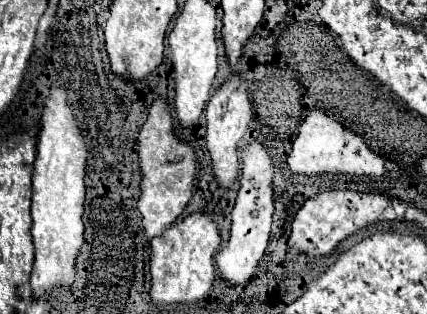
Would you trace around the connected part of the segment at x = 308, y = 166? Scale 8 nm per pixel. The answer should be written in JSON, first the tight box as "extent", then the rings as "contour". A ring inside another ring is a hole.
{"extent":[287,107,399,177],"contour":[[[319,107],[311,109],[309,115],[305,115],[305,119],[299,127],[299,135],[293,141],[293,151],[287,157],[287,165],[293,173],[305,173],[305,175],[340,173],[351,176],[380,177],[387,171],[391,171],[390,177],[399,177],[399,174],[393,171],[393,167],[389,167],[389,163],[385,163],[385,159],[381,159],[381,155],[373,155],[373,151],[369,151],[367,137],[353,135],[353,131],[345,129],[333,115],[329,115],[327,111],[323,111]]]}

